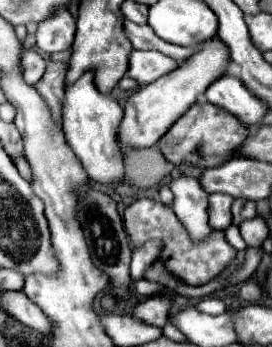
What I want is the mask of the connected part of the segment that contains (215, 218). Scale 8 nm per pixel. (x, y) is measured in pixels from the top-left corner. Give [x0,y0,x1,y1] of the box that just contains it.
[208,194,234,230]

